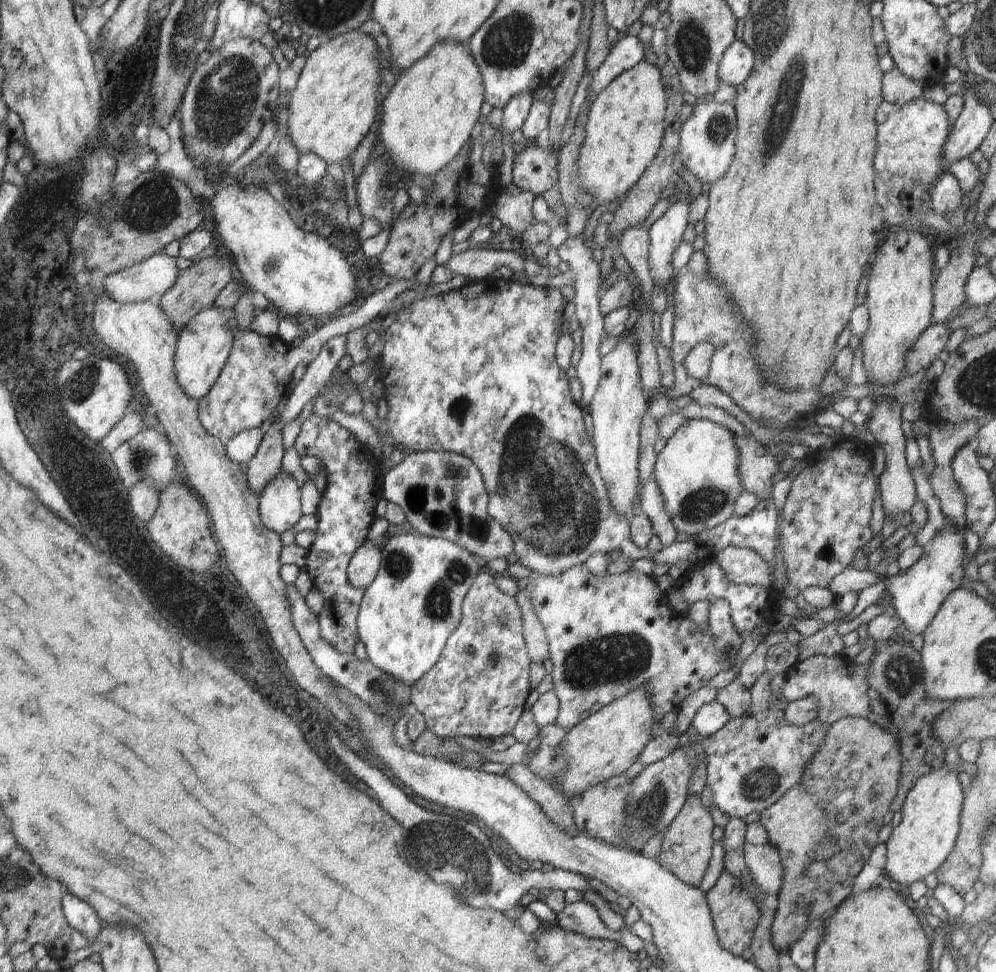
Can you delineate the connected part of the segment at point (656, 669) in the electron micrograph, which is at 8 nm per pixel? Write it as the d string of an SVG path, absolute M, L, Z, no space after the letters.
M582 563L556 576L533 575L524 581L523 587L529 592L547 634L553 664L553 691L559 698L559 713L554 723L562 728L572 729L578 723L578 716L588 712L594 704L604 707L631 690L642 689L653 704L655 725L651 739L655 739L662 731L661 719L665 714L679 710L682 700L708 686L717 674L734 668L738 659L737 652L736 657L723 663L709 628L698 626L686 615L672 611L668 607L668 593L660 591L651 575L634 568L597 577Z

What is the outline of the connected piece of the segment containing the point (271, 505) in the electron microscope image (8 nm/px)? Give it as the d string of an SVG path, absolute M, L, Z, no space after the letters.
M284 469L257 496L261 521L279 535L294 528L302 517L300 486Z

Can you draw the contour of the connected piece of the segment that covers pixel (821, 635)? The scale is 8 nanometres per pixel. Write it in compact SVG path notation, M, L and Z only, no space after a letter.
M841 620L829 623L825 629L819 630L816 634L802 639L797 646L798 661L810 658L811 656L824 655L827 657L842 655L843 638L837 634L836 628Z

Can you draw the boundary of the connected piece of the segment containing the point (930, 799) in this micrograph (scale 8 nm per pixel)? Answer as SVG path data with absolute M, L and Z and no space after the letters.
M942 765L921 776L907 792L901 822L893 828L885 843L887 859L884 870L892 880L907 885L923 880L931 872L936 872L952 852L966 795L957 774L957 771Z

